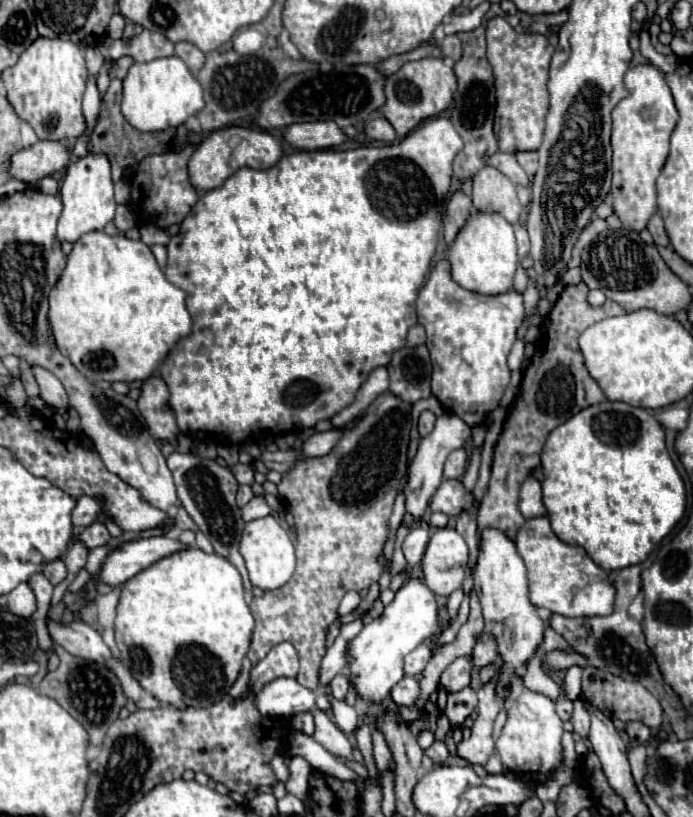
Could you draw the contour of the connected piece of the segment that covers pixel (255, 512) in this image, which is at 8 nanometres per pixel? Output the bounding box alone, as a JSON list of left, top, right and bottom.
[241,496,271,522]

